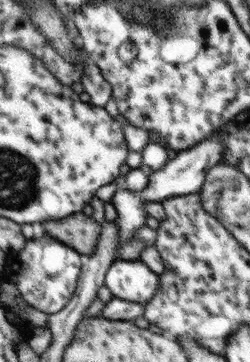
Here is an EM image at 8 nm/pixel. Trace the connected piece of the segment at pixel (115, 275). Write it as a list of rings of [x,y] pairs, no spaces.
[[[117,258],[104,276],[113,297],[132,303],[148,303],[158,291],[159,276],[142,261]]]

